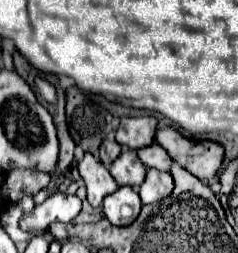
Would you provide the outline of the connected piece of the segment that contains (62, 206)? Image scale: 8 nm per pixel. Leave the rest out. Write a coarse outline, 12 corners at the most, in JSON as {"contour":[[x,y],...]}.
{"contour":[[55,192],[19,228],[45,232],[51,222],[69,224],[81,212],[75,194]]}

